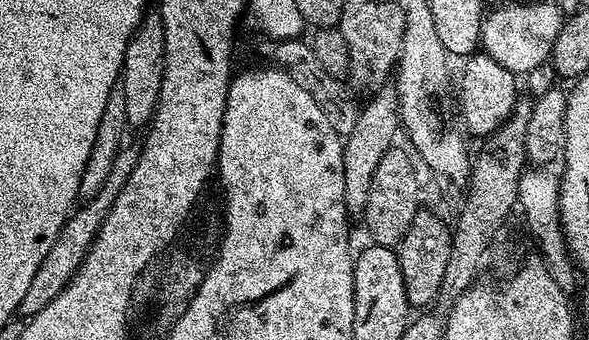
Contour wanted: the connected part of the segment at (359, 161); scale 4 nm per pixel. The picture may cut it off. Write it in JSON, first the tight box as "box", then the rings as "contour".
{"box":[343,85,400,216],"contour":[[[388,85],[370,96],[360,106],[359,116],[353,131],[343,139],[343,164],[345,165],[345,205],[348,216],[362,216],[365,205],[369,205],[369,189],[373,185],[373,173],[377,164],[389,148],[396,146],[395,134],[400,134],[399,92]]]}

